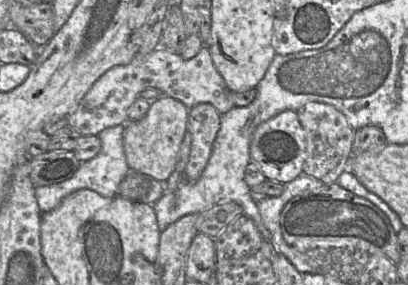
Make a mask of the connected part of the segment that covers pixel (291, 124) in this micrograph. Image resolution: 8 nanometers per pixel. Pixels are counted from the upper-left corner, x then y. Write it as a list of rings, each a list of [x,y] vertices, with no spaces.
[[[285,110],[261,123],[254,131],[250,143],[251,161],[259,166],[266,179],[282,184],[291,182],[303,173],[305,151],[305,132],[294,110]]]

